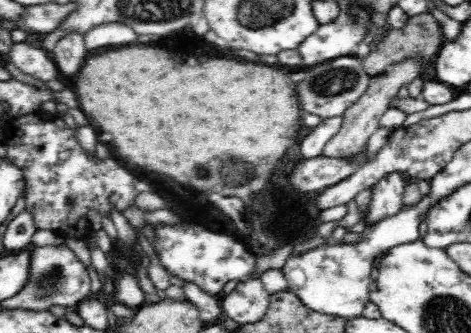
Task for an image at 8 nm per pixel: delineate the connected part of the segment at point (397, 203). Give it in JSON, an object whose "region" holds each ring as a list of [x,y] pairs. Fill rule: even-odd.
{"region":[[[400,173],[386,175],[371,188],[370,202],[365,209],[358,207],[360,219],[365,227],[374,225],[384,218],[396,215],[404,206],[404,189],[410,180]]]}

